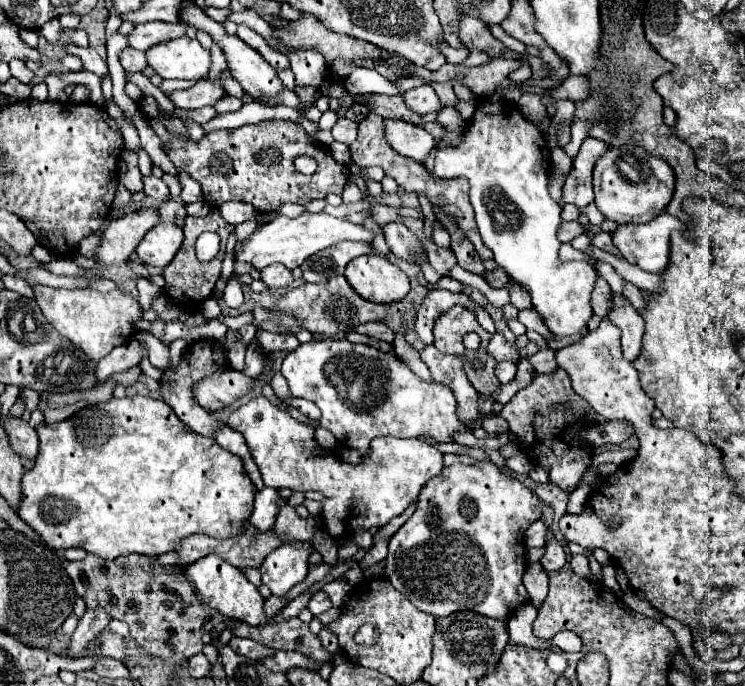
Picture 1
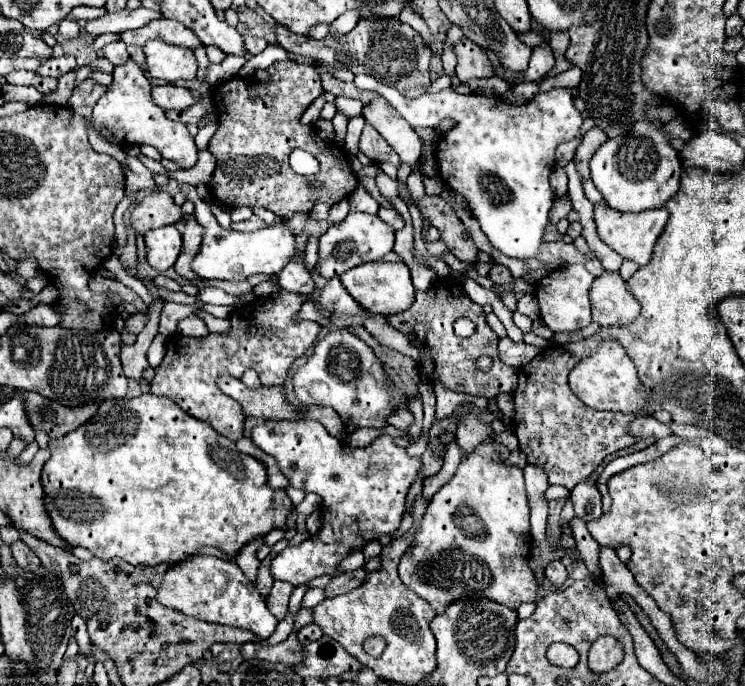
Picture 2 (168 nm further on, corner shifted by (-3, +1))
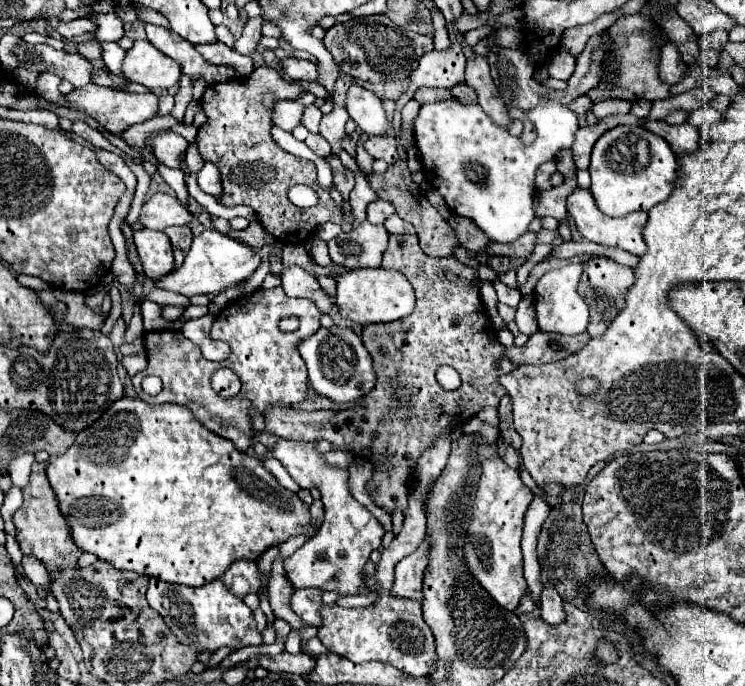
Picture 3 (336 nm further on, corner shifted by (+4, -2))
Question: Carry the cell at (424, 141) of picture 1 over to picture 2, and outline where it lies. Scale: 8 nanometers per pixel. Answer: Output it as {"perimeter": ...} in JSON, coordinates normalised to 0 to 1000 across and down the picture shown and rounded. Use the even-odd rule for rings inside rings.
{"perimeter":[[[515,141],[502,144],[489,156],[489,173],[505,185],[505,191],[521,206],[521,211],[537,226],[542,238],[556,243],[566,226],[566,206],[558,191],[537,171],[537,165],[515,147]]]}

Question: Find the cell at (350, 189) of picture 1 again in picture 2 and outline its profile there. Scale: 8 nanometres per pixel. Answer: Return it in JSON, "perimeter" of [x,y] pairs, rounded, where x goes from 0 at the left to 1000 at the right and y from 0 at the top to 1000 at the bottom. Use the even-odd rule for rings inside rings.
{"perimeter":[[[470,308],[467,316],[451,328],[443,331],[432,345],[430,345],[430,357],[427,357],[427,383],[421,389],[421,395],[438,407],[454,404],[462,395],[491,383],[491,380],[510,380],[518,369],[523,369],[529,363],[529,334],[523,328],[518,328],[510,316],[505,313],[491,313],[491,310],[478,310]]]}

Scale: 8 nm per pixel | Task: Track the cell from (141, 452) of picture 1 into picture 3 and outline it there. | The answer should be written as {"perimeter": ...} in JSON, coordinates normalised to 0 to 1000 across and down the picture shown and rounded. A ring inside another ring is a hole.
{"perimeter":[[[165,577],[136,606],[136,612],[130,612],[130,618],[125,618],[125,621],[114,624],[114,630],[103,633],[101,647],[87,659],[87,665],[68,665],[66,668],[63,697],[77,720],[79,741],[95,767],[101,793],[106,793],[106,799],[111,799],[111,805],[122,805],[133,816],[141,816],[141,819],[152,822],[154,828],[179,831],[184,837],[205,840],[205,843],[219,845],[219,848],[272,854],[272,851],[294,843],[318,816],[345,816],[358,799],[374,796],[391,781],[399,781],[399,778],[423,781],[426,778],[423,758],[415,749],[415,735],[409,735],[396,717],[388,717],[385,711],[380,711],[369,700],[369,694],[353,679],[353,671],[337,665],[337,662],[321,659],[307,641],[291,638],[278,624],[270,624],[270,618],[264,618],[264,612],[259,612],[259,606],[251,595],[243,595],[235,589],[200,592],[187,580]]]}

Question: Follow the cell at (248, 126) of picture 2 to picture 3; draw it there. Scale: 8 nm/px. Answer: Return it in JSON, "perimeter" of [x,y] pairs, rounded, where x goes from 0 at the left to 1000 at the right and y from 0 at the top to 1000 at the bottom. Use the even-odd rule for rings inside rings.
{"perimeter":[[[350,96],[332,114],[315,114],[313,120],[302,122],[281,122],[272,143],[270,157],[278,169],[278,178],[267,187],[264,195],[264,216],[275,236],[289,239],[297,248],[299,277],[297,297],[318,300],[332,297],[342,306],[356,335],[369,344],[377,356],[409,356],[420,341],[423,332],[434,324],[460,324],[458,303],[447,294],[442,274],[431,274],[426,265],[426,245],[417,233],[399,230],[377,219],[369,204],[364,201],[364,166],[366,160],[353,157],[350,137],[364,131],[369,146],[393,146],[407,131],[396,120],[377,117],[374,105]],[[412,254],[417,254],[417,274],[426,280],[428,294],[420,303],[399,303],[388,294],[385,280],[396,268],[412,265]]]}

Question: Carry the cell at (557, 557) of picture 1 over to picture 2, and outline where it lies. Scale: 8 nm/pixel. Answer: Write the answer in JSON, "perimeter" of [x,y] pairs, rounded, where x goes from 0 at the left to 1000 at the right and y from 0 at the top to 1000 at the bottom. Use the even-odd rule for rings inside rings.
{"perimeter":[[[746,815],[746,818],[741,818],[741,821],[733,827],[733,841],[738,844],[738,850],[741,850],[741,853],[752,856],[752,853],[760,847],[760,841],[762,841],[757,821],[754,821],[754,818],[749,818],[749,815]]]}

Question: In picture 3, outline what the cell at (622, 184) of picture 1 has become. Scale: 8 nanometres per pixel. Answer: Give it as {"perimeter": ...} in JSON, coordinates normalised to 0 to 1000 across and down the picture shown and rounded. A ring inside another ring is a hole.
{"perimeter":[[[828,184],[817,192],[812,192],[796,213],[796,224],[793,224],[793,283],[801,294],[801,303],[807,309],[812,309],[815,315],[839,315],[844,309],[852,306],[874,306],[879,297],[887,297],[887,292],[893,294],[903,277],[903,268],[911,257],[911,236],[909,227],[903,224],[903,219],[898,216],[898,210],[893,204],[887,204],[882,195],[860,187],[860,184]],[[855,210],[868,210],[868,230],[860,233],[860,222]]]}

